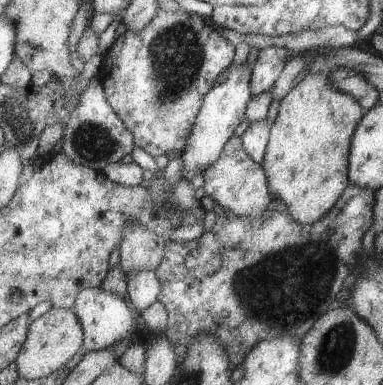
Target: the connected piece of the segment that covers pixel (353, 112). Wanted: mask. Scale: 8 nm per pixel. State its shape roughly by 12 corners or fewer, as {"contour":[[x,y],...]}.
{"contour":[[324,73],[280,102],[262,166],[303,225],[337,205],[365,107]]}

